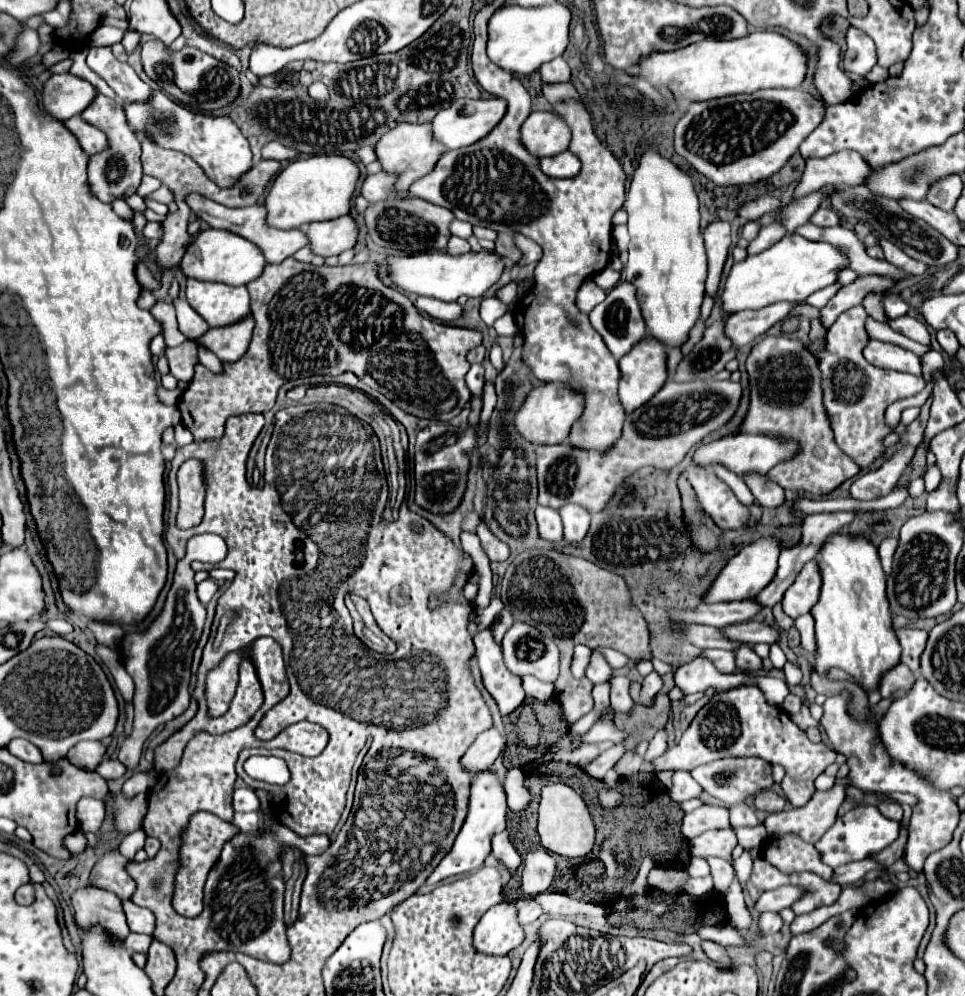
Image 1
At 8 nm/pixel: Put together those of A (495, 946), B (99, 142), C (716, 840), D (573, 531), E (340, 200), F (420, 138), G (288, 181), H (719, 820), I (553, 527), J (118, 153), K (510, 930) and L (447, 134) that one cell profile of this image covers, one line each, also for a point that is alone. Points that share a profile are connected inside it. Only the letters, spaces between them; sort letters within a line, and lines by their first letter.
A K
B
C
D
E G
F
H
I
J
L

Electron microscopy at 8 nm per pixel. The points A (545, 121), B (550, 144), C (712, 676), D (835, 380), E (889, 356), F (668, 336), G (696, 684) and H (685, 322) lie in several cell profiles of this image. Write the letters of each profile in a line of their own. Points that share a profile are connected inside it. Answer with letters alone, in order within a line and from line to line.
A B
C G
D
E
F H

